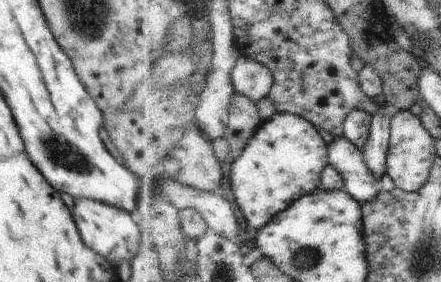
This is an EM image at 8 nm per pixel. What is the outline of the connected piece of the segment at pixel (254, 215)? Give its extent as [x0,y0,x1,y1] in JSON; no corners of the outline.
[232,112,330,231]

